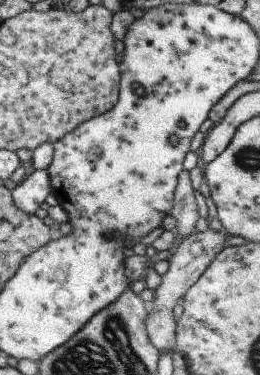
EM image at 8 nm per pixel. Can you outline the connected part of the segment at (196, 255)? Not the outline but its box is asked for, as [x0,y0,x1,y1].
[147,228,227,353]

